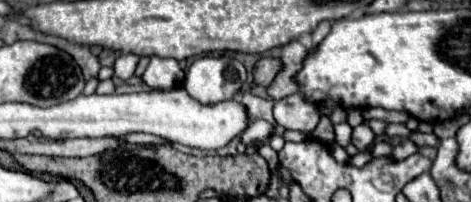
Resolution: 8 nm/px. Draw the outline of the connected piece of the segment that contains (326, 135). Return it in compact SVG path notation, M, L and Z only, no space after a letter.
M322 116L322 118L320 118L318 126L316 126L314 132L312 132L312 138L320 140L320 142L324 142L324 144L332 144L332 142L334 142L334 126L332 126L332 122L330 122L328 116Z

